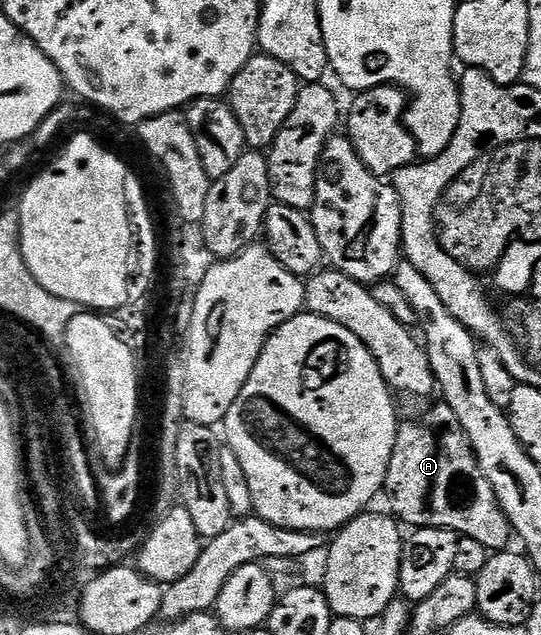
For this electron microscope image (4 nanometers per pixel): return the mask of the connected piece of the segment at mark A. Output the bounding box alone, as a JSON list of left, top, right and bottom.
[384,400,511,552]

